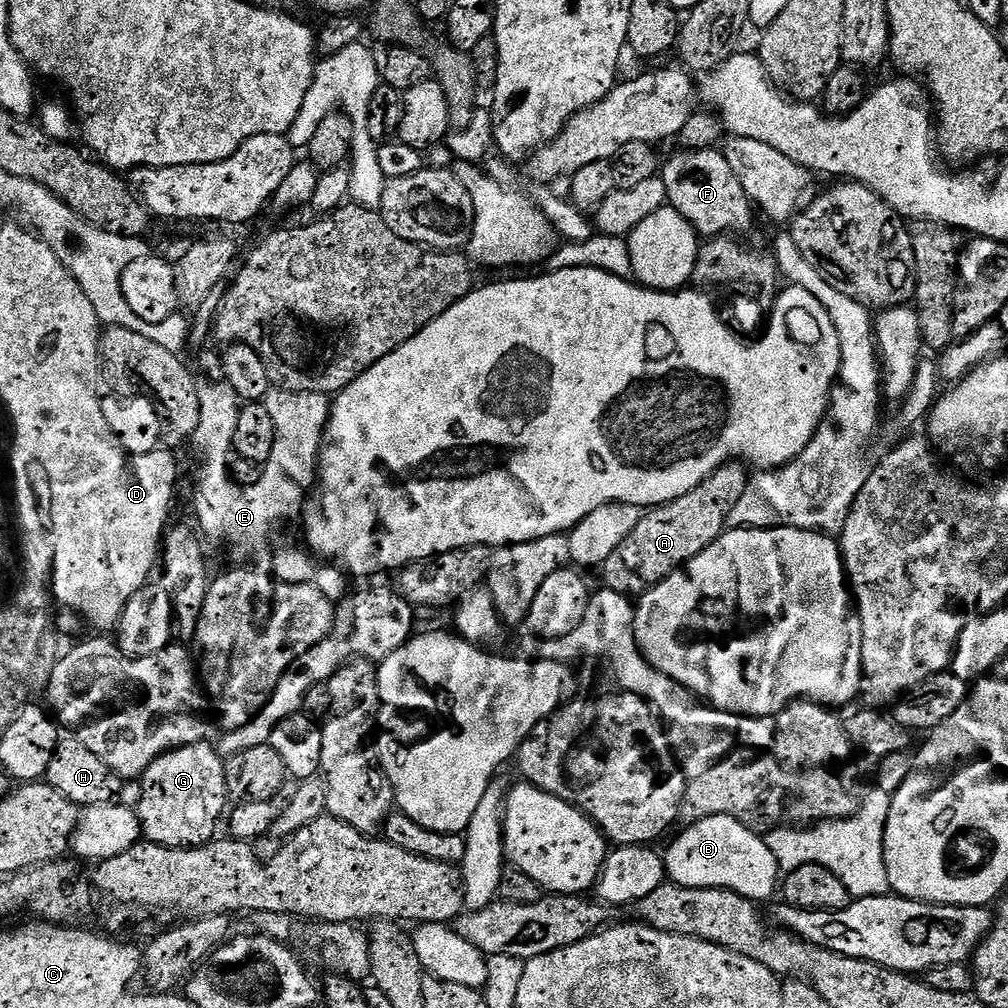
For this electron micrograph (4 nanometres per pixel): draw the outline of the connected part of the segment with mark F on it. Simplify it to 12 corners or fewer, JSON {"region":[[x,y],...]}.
{"region":[[723,151],[662,164],[671,208],[704,238],[746,231],[754,205]]}

